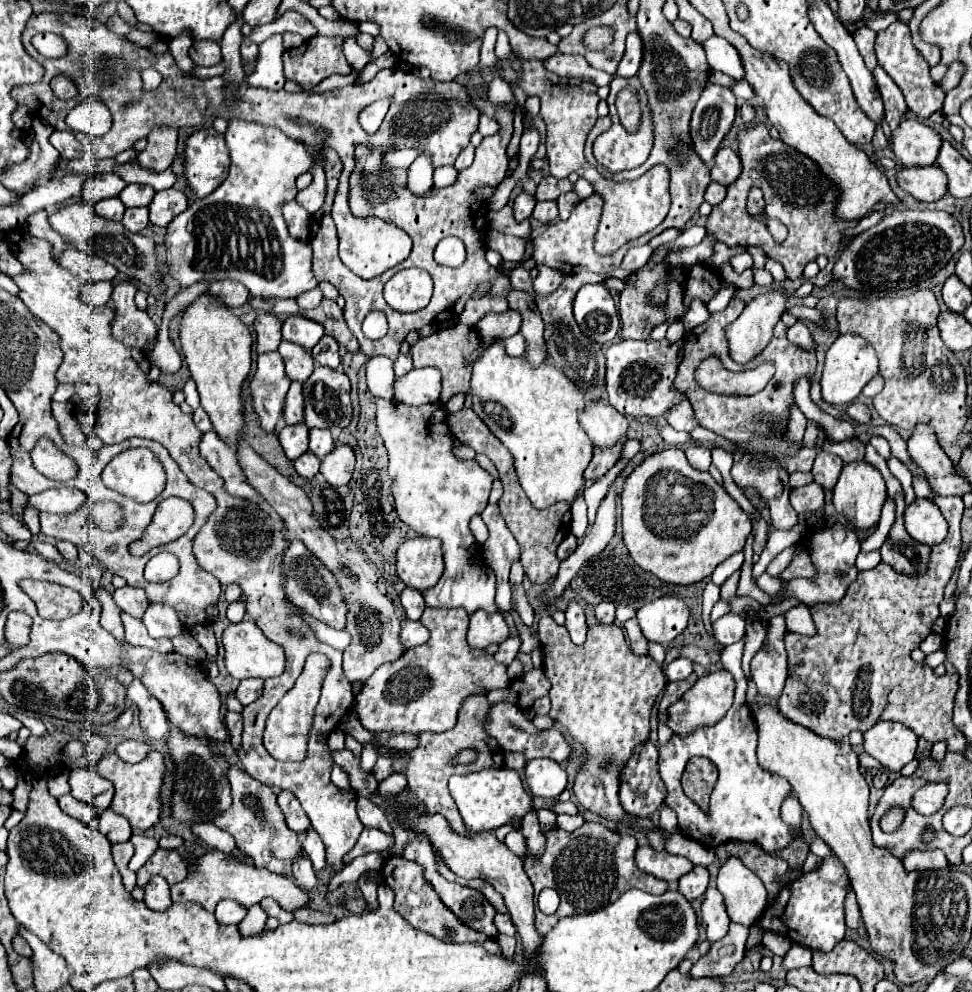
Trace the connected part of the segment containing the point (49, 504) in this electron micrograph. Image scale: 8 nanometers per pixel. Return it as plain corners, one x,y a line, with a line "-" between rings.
58,488
34,494
28,498
28,504
38,512
52,512
52,514
72,514
82,508
86,496
80,490
72,488

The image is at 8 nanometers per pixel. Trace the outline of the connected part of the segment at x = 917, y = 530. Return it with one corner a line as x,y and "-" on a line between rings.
916,498
910,506
906,506
904,526
916,542
926,546
940,544
948,534
948,524
940,508
926,498

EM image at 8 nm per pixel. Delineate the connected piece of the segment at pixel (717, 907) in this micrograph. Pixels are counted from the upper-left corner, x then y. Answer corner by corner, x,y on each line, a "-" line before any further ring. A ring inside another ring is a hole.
708,888
702,902
702,926
710,942
716,942
728,934
730,918
726,914
726,906
718,888

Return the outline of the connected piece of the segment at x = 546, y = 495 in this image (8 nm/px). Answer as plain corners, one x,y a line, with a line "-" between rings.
494,344
488,346
482,352
482,356
474,362
470,386
472,410
486,422
492,434
512,452
520,486
524,488
532,506
542,510
560,500
574,502
576,496
584,490
584,470
592,460
594,446
578,422
578,412
584,408
586,402
582,394
576,390
576,386
572,386
572,382
564,378
564,372
550,364
532,368
522,356
510,358
504,352
502,344

